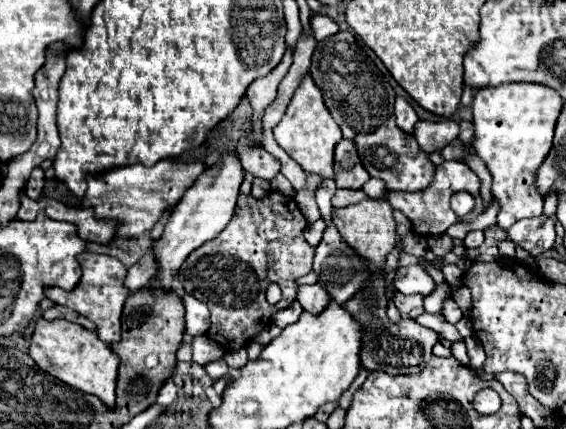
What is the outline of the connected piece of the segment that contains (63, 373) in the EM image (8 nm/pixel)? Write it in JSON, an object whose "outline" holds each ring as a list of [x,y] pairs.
{"outline":[[[38,319],[32,335],[30,357],[48,371],[52,377],[68,383],[70,387],[96,395],[106,407],[114,409],[114,389],[116,389],[116,371],[118,371],[118,355],[110,349],[110,345],[102,343],[96,331],[88,331],[76,323],[56,319],[46,321]]]}

